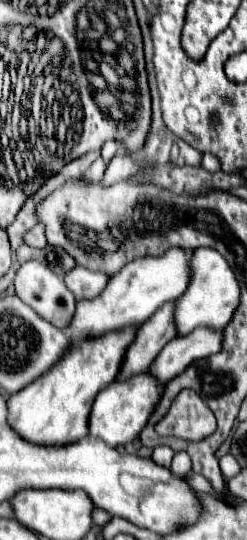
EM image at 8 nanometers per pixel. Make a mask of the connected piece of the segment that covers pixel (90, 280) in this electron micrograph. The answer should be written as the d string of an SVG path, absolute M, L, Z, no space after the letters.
M75 266L75 270L69 270L69 272L63 276L65 286L73 292L73 296L75 296L77 300L99 296L99 292L105 288L107 280L109 280L107 274L93 272L93 270L87 270L87 268L83 268L83 266Z

